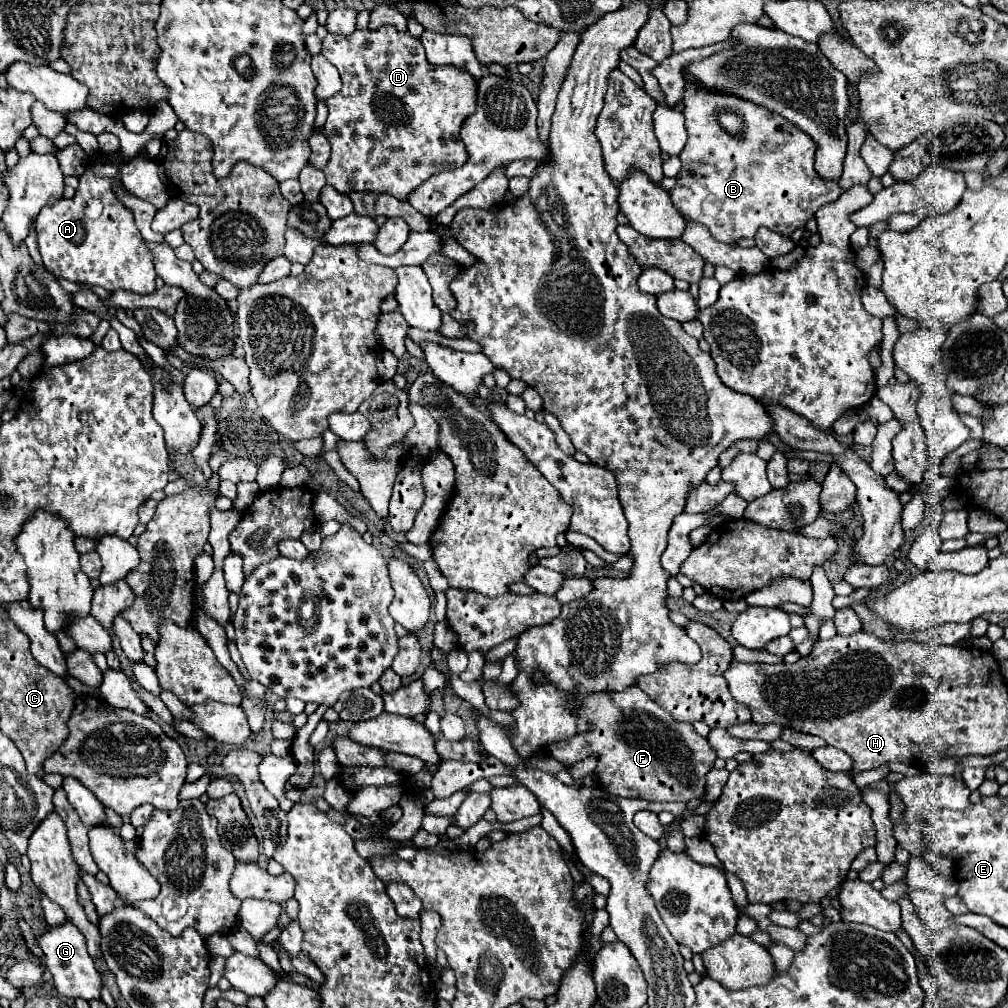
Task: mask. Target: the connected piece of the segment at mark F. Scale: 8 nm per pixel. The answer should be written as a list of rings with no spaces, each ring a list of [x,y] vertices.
[[[630,686],[618,694],[588,694],[588,698],[576,698],[576,706],[580,706],[580,734],[548,746],[548,754],[554,760],[572,766],[594,754],[598,758],[594,772],[600,778],[600,786],[610,794],[624,798],[640,798],[648,802],[690,802],[704,794],[706,774],[716,760],[716,752],[706,738],[696,734],[692,724],[676,722],[638,686]]]

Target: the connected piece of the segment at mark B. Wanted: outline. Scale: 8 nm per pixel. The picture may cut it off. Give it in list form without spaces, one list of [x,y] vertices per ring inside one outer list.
[[[692,78],[684,88],[682,114],[686,118],[688,142],[680,152],[682,168],[670,196],[686,218],[708,226],[714,238],[736,244],[738,238],[754,238],[760,226],[790,236],[794,230],[804,228],[820,206],[834,202],[842,194],[838,184],[820,180],[814,174],[816,142],[780,114],[772,114],[768,108],[756,106],[756,102],[708,90]]]

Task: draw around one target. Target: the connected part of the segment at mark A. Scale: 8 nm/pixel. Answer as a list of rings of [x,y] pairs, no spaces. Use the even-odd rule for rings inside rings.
[[[90,168],[80,176],[80,188],[72,200],[60,198],[40,210],[36,234],[44,268],[56,278],[102,286],[108,292],[122,288],[150,294],[156,288],[152,256],[136,230],[134,214],[114,196],[112,182],[94,176]]]

